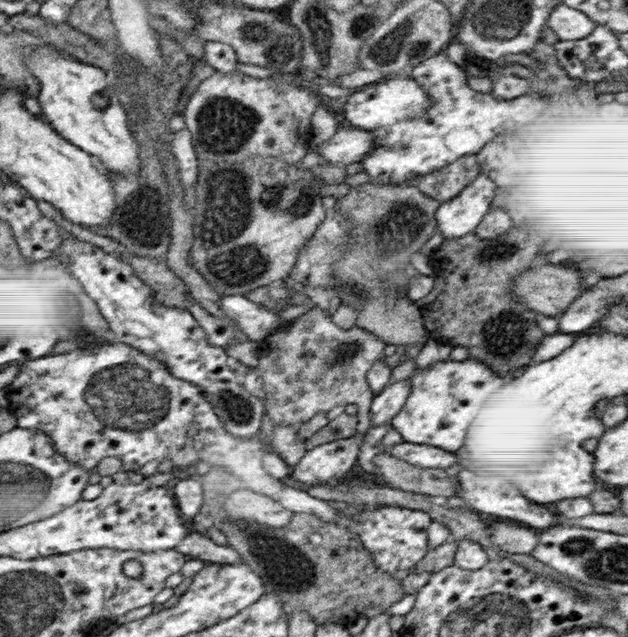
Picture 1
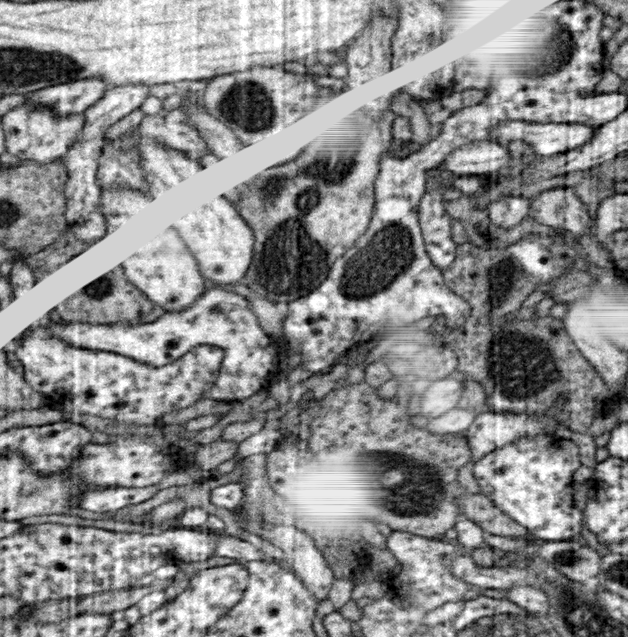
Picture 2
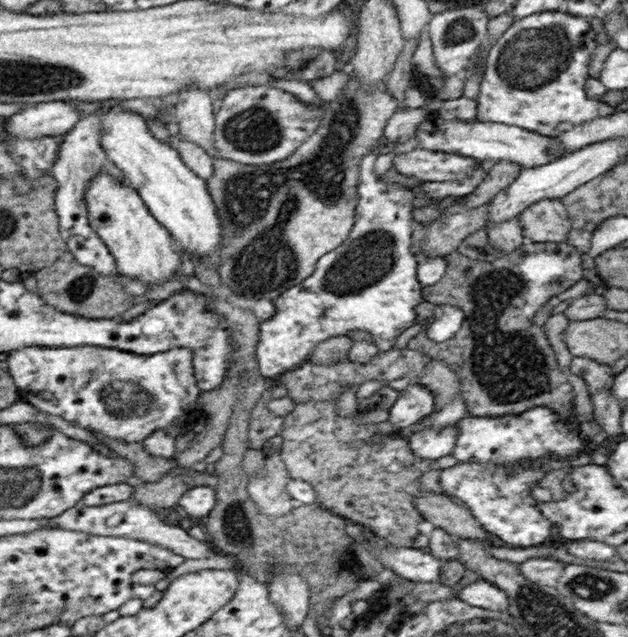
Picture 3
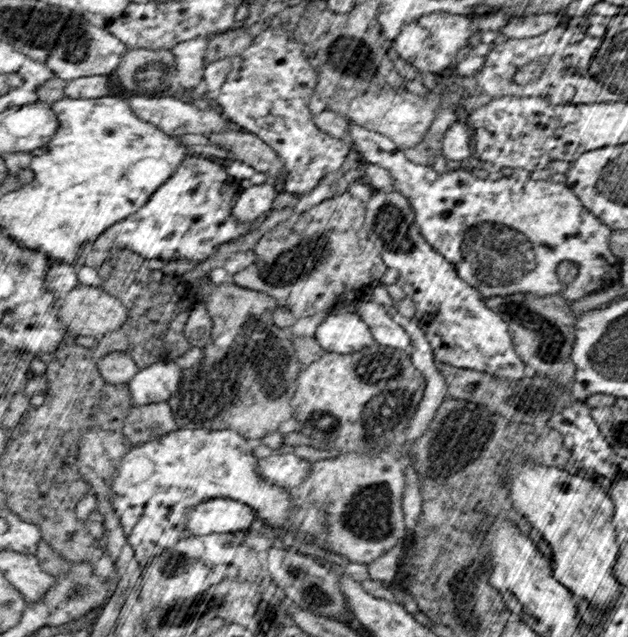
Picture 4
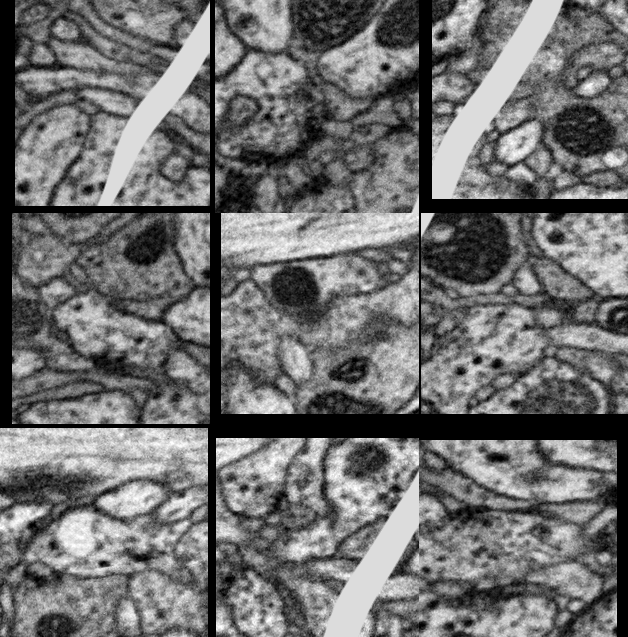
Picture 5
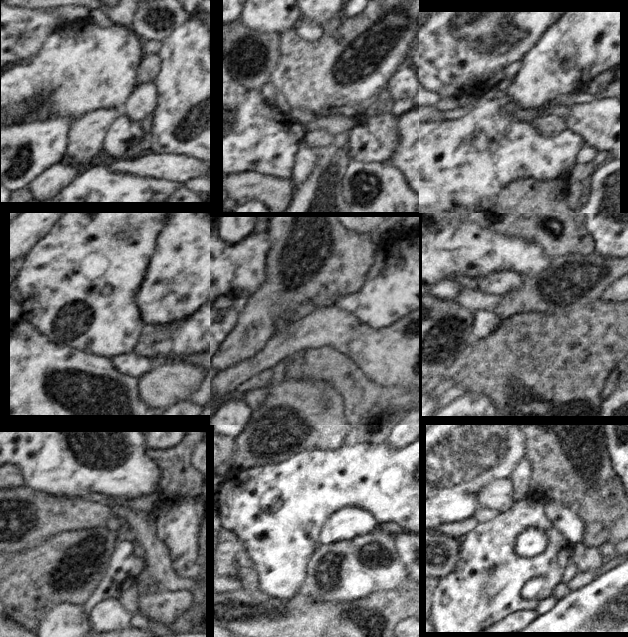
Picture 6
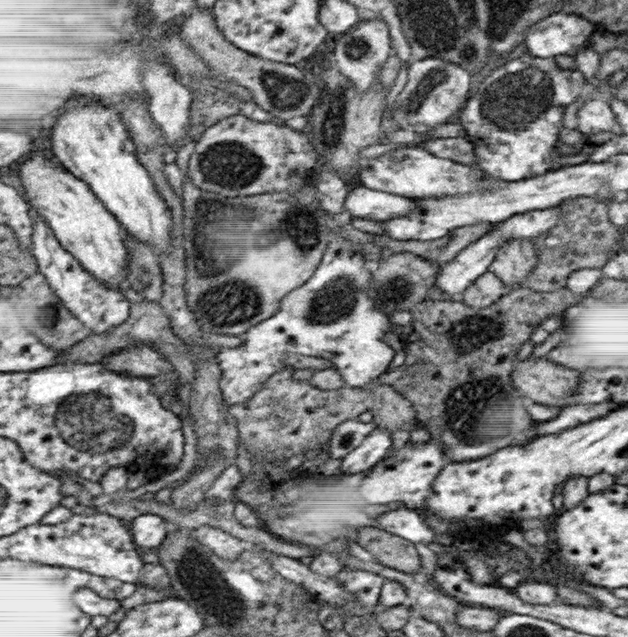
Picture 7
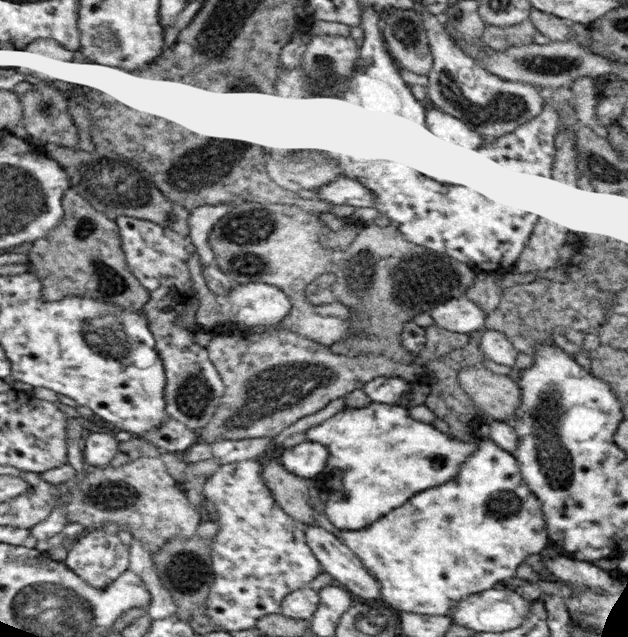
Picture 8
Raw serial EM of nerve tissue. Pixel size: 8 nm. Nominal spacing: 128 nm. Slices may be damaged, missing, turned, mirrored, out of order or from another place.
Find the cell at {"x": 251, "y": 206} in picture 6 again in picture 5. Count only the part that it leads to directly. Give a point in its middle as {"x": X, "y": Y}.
{"x": 513, "y": 147}

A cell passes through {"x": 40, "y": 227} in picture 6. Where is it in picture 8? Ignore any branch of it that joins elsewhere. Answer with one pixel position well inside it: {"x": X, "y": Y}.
{"x": 498, "y": 611}

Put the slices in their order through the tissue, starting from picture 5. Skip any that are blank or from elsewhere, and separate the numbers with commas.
5, 2, 3, 7, 1, 4, 8, 6

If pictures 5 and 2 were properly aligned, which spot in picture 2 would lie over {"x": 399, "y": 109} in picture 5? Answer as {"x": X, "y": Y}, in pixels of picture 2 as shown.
{"x": 373, "y": 357}

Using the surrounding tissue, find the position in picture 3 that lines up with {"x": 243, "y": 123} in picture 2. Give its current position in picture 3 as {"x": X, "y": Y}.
{"x": 249, "y": 142}

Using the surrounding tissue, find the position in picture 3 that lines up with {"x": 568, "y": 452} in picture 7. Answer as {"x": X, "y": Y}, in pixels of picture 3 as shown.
{"x": 602, "y": 402}

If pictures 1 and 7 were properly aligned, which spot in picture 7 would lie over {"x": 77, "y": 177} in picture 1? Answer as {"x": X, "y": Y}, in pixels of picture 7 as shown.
{"x": 73, "y": 200}

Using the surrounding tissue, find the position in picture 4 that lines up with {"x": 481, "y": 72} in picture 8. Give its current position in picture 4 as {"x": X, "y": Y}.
{"x": 225, "y": 583}

